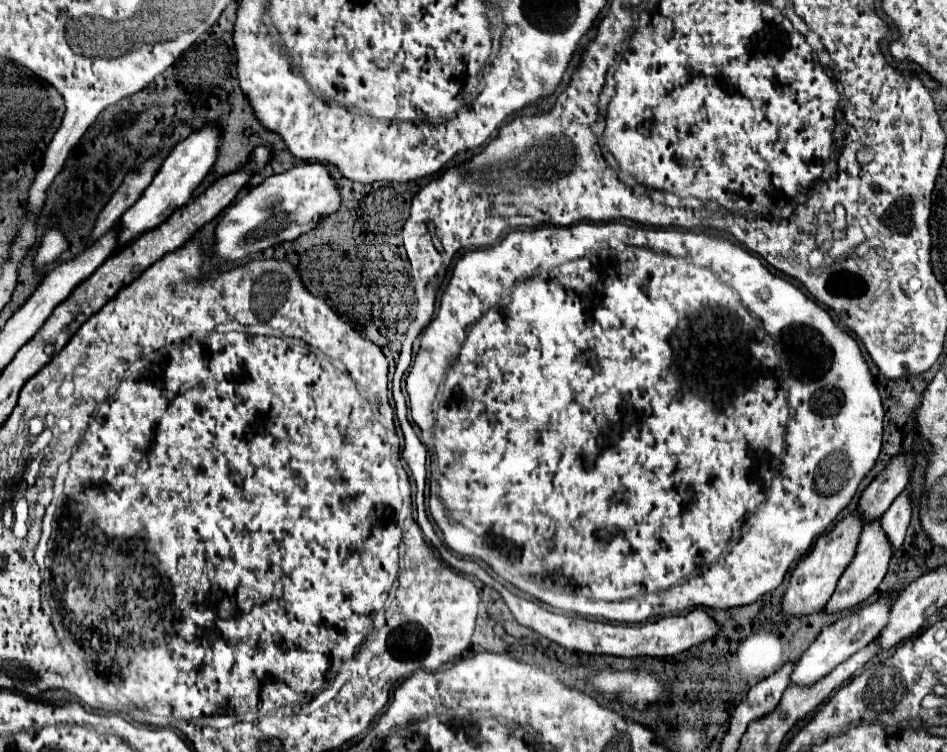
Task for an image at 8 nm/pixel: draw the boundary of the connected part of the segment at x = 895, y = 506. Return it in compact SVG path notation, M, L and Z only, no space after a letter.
M907 486L889 506L889 510L883 516L883 530L889 536L893 550L897 550L903 544L907 526L911 522L911 510L913 510L913 500L911 500L911 486Z

